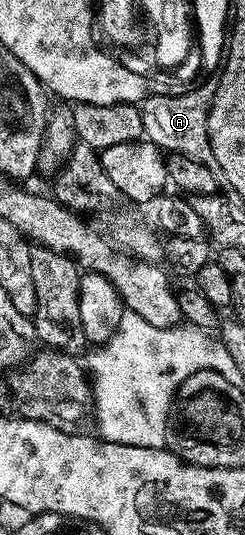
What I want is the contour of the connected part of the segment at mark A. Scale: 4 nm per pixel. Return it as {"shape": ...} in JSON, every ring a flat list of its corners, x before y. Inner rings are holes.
{"shape":[[210,80,210,82,204,82,201,84,201,86,193,85,191,88,193,90,188,90,185,92,185,94,156,94,156,92,149,93,148,97,144,99,142,105,140,106,140,115,142,116,142,124,144,125,144,138,147,139,147,141,153,142,156,146,160,147,161,151,167,152,168,154,181,154,182,156,190,156,190,160,194,160,198,164,202,164,206,168,210,168,210,172,214,172,215,174,220,174,220,165,218,164,218,160,214,160,214,152,210,148,210,136,208,135,208,117,210,116,210,108,212,107,212,101,214,100,214,96,216,95,216,82]]}

